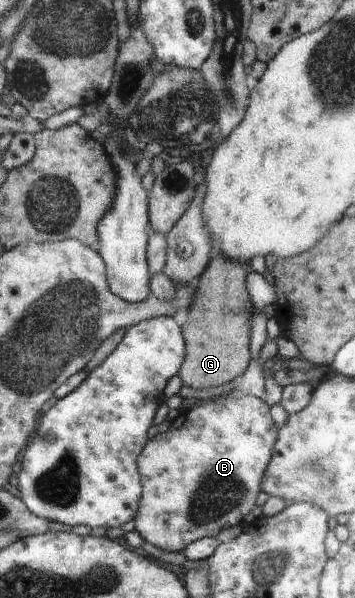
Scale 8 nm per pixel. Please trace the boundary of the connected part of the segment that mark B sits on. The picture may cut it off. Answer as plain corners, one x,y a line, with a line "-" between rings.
249,395
231,397
218,397
212,403
197,403
190,411
182,416
182,420
172,424
167,431
155,435
149,441
149,449
145,449
145,457
141,457
141,473
145,473
145,501
141,501
141,513
137,513
135,529
142,536
144,541
156,550
161,549
169,552
180,551
187,548
202,538
215,538
224,528
235,525
242,525
244,517
255,507
256,498
260,492
260,485
263,483
264,474
267,472
268,465
272,460
272,450
275,448
276,441
279,439
279,431
275,428
269,407
263,403
261,398

